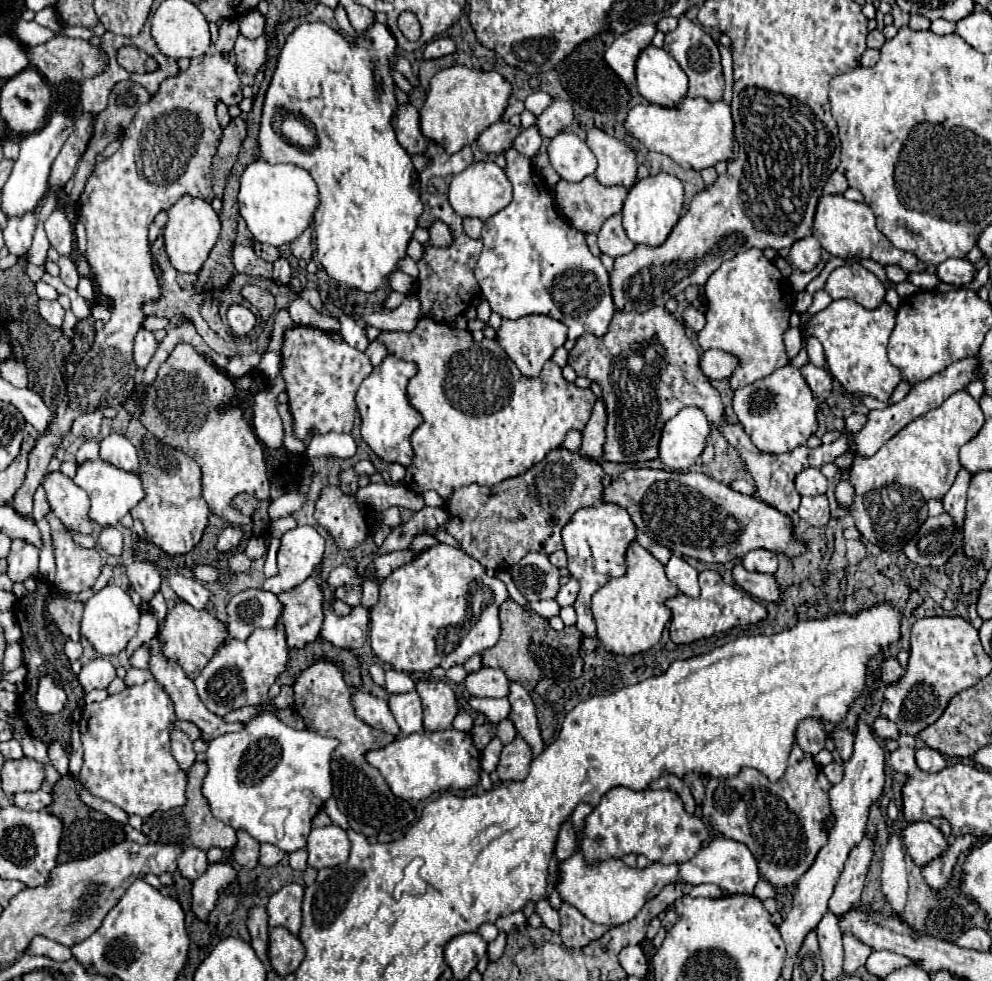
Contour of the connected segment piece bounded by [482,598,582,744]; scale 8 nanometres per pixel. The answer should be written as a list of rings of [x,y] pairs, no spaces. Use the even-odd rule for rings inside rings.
[[[508,598],[500,606],[500,620],[502,620],[500,642],[482,654],[482,664],[490,666],[490,668],[502,668],[506,672],[508,680],[520,682],[524,688],[528,688],[528,692],[532,692],[530,696],[536,706],[536,716],[538,716],[538,724],[542,730],[542,738],[546,744],[550,744],[552,736],[556,734],[558,722],[556,722],[552,708],[540,696],[536,696],[534,686],[538,682],[538,674],[540,674],[540,678],[548,676],[548,678],[554,678],[556,682],[566,682],[566,680],[578,678],[582,674],[582,658],[578,656],[582,632],[576,626],[566,626],[562,632],[556,632],[548,626],[546,618],[536,614],[534,610],[528,610],[520,604],[516,604],[512,598]],[[502,660],[506,660],[506,668],[504,668]]]

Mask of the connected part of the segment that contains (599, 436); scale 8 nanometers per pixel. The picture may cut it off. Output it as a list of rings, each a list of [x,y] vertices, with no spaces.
[[[602,400],[596,402],[594,412],[584,428],[584,438],[582,438],[582,452],[588,458],[596,458],[602,462],[602,444],[604,444],[604,426],[606,426],[606,408]]]

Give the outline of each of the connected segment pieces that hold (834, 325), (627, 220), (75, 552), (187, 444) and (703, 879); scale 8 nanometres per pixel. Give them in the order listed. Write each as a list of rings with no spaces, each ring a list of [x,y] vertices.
[[[840,298],[832,300],[824,310],[810,318],[808,334],[816,336],[826,354],[828,372],[852,394],[868,394],[878,400],[888,400],[888,396],[898,386],[900,372],[886,358],[888,338],[894,330],[896,310],[882,302],[874,310],[862,308],[856,300]]]
[[[666,172],[650,174],[648,178],[636,180],[636,184],[628,190],[628,196],[624,200],[622,208],[622,220],[626,234],[634,244],[648,244],[648,246],[658,246],[662,244],[672,228],[676,226],[684,206],[684,186],[682,182]]]
[[[54,512],[48,516],[54,540],[54,554],[56,554],[56,578],[54,584],[62,592],[82,592],[94,586],[102,562],[96,550],[86,550],[74,544],[72,536],[66,532],[64,524],[58,520]]]
[[[178,344],[166,362],[160,364],[138,420],[164,444],[182,450],[198,462],[202,470],[202,496],[222,520],[236,526],[250,522],[230,506],[230,500],[238,492],[254,492],[256,498],[270,500],[270,480],[266,476],[262,446],[238,408],[232,382],[190,344]]]
[[[714,838],[710,842],[706,842],[696,854],[694,858],[690,858],[688,862],[684,862],[680,866],[680,880],[688,882],[688,884],[716,884],[724,890],[728,890],[730,894],[752,894],[754,886],[758,882],[758,866],[756,860],[752,856],[752,852],[748,850],[746,844],[736,842],[732,838]]]

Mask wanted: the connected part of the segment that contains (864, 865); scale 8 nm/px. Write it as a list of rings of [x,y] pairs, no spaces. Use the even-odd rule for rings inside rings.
[[[864,836],[862,844],[858,844],[858,848],[854,848],[854,852],[850,852],[846,860],[844,872],[840,874],[838,884],[828,900],[828,910],[838,918],[848,914],[860,900],[864,878],[872,860],[872,848],[874,848],[874,840],[870,836]]]

